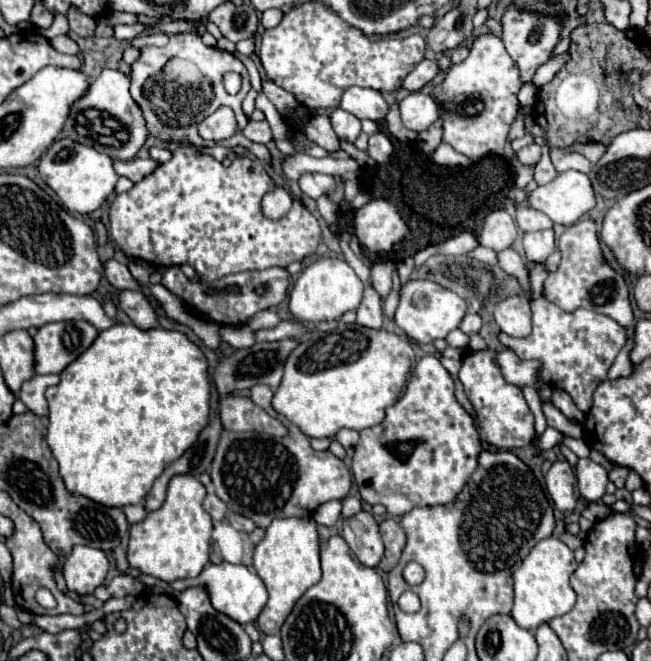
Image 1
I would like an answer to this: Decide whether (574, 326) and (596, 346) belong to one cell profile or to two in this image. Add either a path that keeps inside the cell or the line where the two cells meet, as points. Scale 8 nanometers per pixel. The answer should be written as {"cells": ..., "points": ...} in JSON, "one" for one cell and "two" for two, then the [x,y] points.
{"cells":"one","points":[[592,325]]}

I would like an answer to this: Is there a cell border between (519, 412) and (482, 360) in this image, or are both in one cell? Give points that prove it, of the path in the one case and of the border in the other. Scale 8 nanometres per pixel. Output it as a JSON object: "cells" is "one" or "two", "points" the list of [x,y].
{"cells":"one","points":[[488,394]]}

